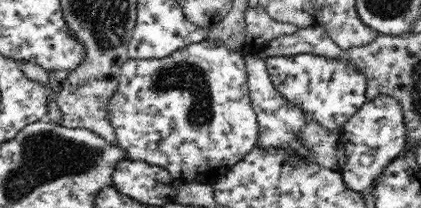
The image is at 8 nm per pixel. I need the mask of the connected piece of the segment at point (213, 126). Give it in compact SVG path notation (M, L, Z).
M206 39L200 43L192 43L170 53L168 57L162 59L130 59L126 60L121 69L119 87L112 99L106 104L107 120L114 127L117 146L125 151L128 159L134 161L144 161L150 165L163 167L174 179L181 183L202 183L213 185L226 172L236 165L252 148L256 146L259 137L259 124L256 112L253 109L251 98L249 97L249 86L247 83L247 70L244 59L244 52L232 51L221 41L210 41Z

